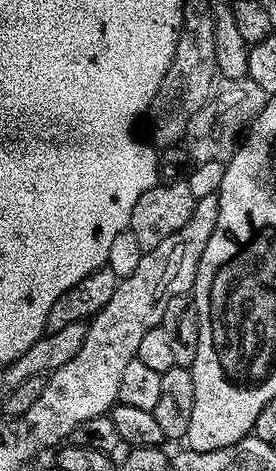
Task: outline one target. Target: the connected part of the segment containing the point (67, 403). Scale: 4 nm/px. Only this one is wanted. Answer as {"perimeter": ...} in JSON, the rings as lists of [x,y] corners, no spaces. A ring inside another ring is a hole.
{"perimeter":[[[217,193],[197,199],[192,208],[192,216],[188,216],[188,224],[184,224],[180,232],[172,232],[168,240],[156,244],[156,248],[143,253],[142,259],[133,269],[132,274],[119,281],[116,292],[112,292],[112,300],[108,300],[108,304],[104,304],[102,311],[89,319],[84,344],[81,345],[76,356],[46,378],[46,383],[50,385],[50,394],[58,398],[54,406],[42,406],[46,413],[46,426],[50,426],[50,434],[54,434],[54,438],[57,438],[60,443],[69,439],[74,430],[80,424],[84,424],[84,420],[107,413],[118,402],[120,379],[124,368],[132,364],[132,360],[138,356],[141,338],[148,332],[152,332],[152,328],[162,324],[164,304],[168,304],[172,296],[193,291],[196,272],[200,268],[200,256],[204,256],[204,248],[208,248],[208,240],[216,229],[216,216],[220,216],[220,200]]]}

